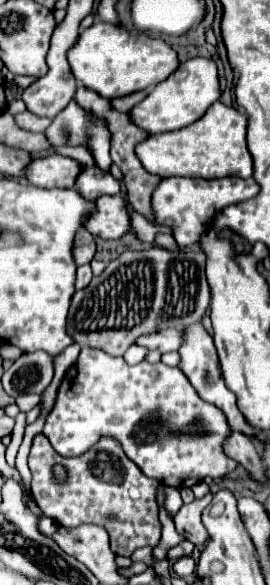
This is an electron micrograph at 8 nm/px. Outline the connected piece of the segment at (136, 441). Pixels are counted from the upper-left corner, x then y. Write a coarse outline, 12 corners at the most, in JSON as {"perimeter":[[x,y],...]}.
{"perimeter":[[82,347],[42,433],[176,489],[238,467],[178,367]]}

